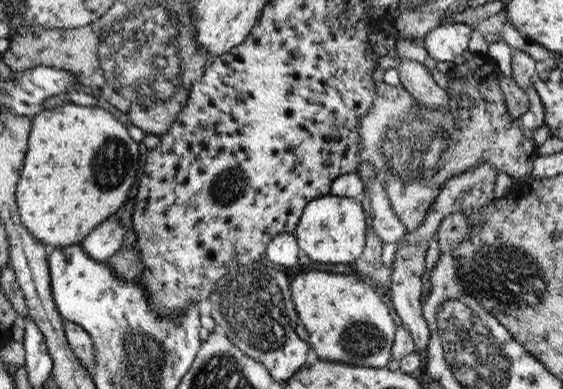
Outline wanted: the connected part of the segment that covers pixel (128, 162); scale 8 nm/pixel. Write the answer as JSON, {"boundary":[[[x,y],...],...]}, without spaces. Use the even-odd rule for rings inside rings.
{"boundary":[[[63,103],[33,117],[28,151],[25,177],[21,177],[21,189],[17,189],[16,197],[21,201],[21,217],[25,217],[25,225],[29,225],[29,229],[33,229],[33,233],[37,233],[37,237],[41,237],[39,240],[50,249],[81,244],[101,221],[111,218],[125,203],[139,171],[139,143],[109,111],[98,105]]]}

